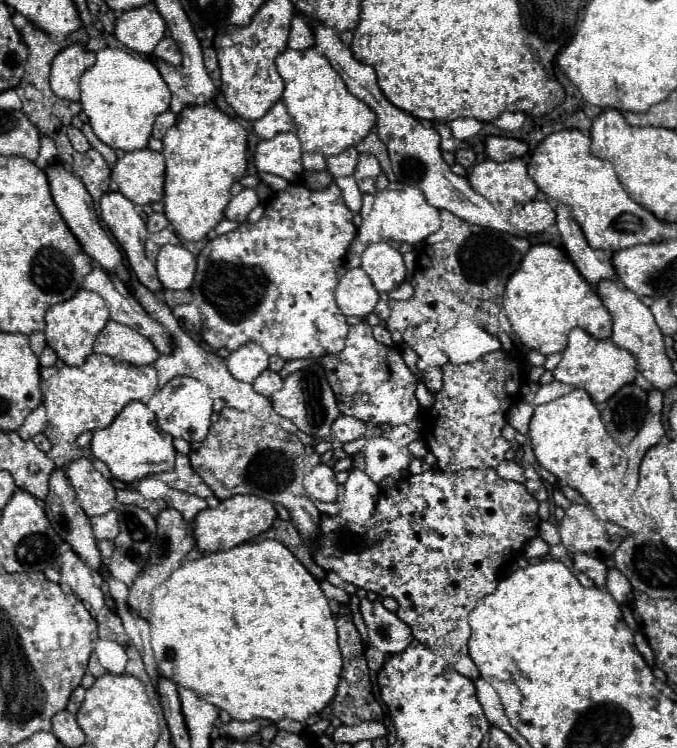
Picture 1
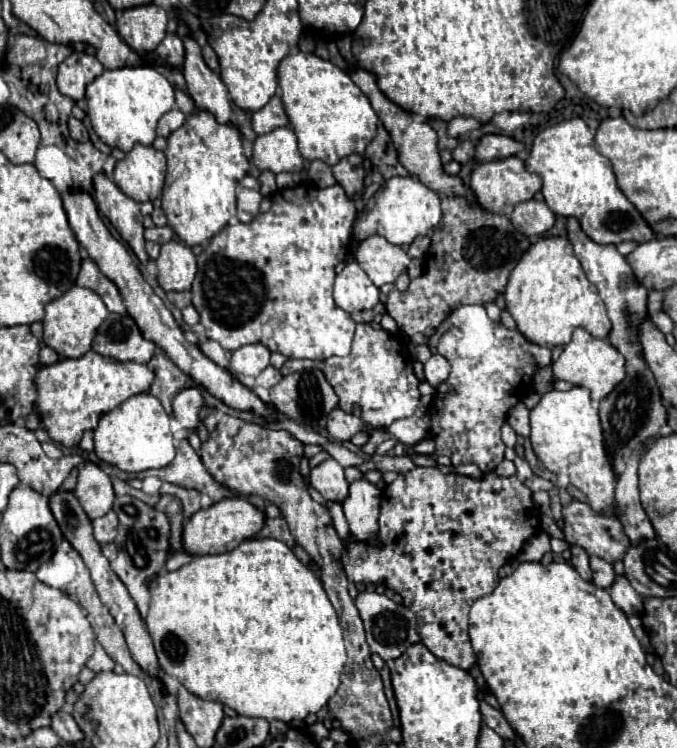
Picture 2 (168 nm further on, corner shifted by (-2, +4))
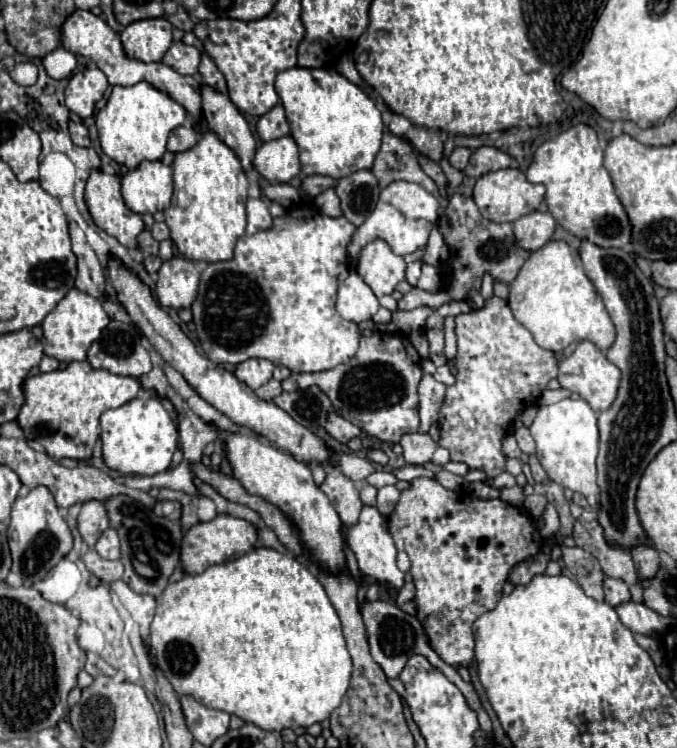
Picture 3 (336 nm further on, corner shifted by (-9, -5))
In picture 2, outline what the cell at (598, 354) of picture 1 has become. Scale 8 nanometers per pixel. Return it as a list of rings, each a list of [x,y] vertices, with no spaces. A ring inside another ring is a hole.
[[[577,328],[573,332],[571,342],[565,344],[561,356],[553,362],[553,378],[555,380],[567,380],[575,386],[587,388],[591,394],[591,400],[599,402],[625,378],[625,360],[611,344],[607,344],[605,340],[593,338],[583,328]]]

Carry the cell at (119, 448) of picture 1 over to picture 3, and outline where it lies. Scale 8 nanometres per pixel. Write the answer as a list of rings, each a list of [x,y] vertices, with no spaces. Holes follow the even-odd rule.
[[[138,395],[130,403],[108,409],[100,417],[102,425],[102,451],[104,451],[104,463],[120,471],[124,475],[156,475],[170,467],[172,455],[176,451],[178,441],[178,429],[170,417],[170,413],[164,409],[164,405],[150,395]]]

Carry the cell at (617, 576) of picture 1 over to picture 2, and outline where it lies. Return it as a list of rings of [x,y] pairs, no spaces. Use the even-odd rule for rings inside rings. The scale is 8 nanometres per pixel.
[[[619,578],[611,586],[609,594],[613,604],[627,616],[643,616],[643,598],[637,596],[637,592],[631,588],[631,584],[625,578]]]

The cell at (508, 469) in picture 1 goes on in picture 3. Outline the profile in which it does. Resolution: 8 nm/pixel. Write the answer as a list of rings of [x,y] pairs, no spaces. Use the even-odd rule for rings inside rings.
[[[504,471],[504,473],[500,473],[498,477],[494,477],[494,479],[492,479],[492,485],[494,485],[494,487],[498,487],[498,489],[514,487],[514,485],[516,485],[516,477],[514,477],[514,475],[510,475],[508,471]]]

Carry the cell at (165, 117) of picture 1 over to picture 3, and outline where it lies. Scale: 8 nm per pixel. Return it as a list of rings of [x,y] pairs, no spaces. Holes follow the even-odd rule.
[[[180,125],[176,127],[170,137],[168,137],[168,151],[172,153],[180,153],[180,151],[186,151],[190,149],[192,145],[196,143],[196,131],[192,125]]]

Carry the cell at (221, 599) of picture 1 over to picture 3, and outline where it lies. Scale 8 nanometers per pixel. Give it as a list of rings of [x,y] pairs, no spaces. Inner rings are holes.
[[[266,547],[252,549],[250,553],[242,555],[240,559],[220,563],[220,565],[210,565],[204,573],[184,575],[180,581],[170,583],[164,589],[164,593],[158,597],[156,615],[150,625],[150,631],[152,629],[154,629],[154,633],[150,633],[150,647],[152,647],[152,651],[156,651],[154,655],[158,659],[158,667],[164,671],[166,679],[172,683],[174,691],[180,697],[188,695],[210,709],[220,709],[230,715],[236,713],[242,721],[254,723],[264,731],[282,731],[284,727],[296,729],[296,727],[310,727],[312,723],[322,723],[340,705],[340,701],[348,689],[348,683],[350,683],[352,659],[346,649],[340,619],[336,617],[336,611],[332,609],[332,603],[330,603],[324,587],[320,585],[316,575],[312,575],[310,569],[304,567],[298,559],[294,559],[286,553],[278,553],[276,549],[266,549]]]

